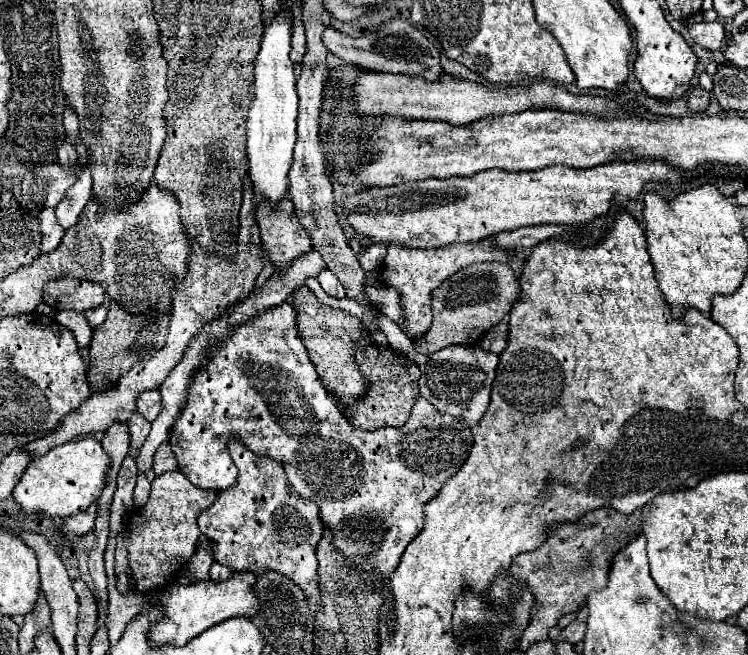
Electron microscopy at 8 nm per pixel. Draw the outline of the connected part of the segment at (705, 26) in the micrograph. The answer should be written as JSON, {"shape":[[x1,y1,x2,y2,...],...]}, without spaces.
{"shape":[[720,21,694,23,694,25,688,25,688,31,696,43,711,51,720,49,725,44,726,37]]}

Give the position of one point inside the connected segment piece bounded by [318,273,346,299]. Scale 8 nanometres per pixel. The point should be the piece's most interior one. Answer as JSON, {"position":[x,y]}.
{"position":[331,285]}

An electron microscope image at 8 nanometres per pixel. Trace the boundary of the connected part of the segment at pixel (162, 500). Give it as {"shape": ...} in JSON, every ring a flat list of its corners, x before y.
{"shape":[[168,471,160,477,157,476,152,481,152,491,150,491,150,501,142,507,142,511,136,511,136,515,130,515,130,545,128,545,128,561,132,569,132,577,136,581,136,591,138,593,150,593,156,587,166,587,174,583,174,575,184,569,184,565,190,561,198,547,198,515,208,509,214,501,218,499,216,491,206,491,194,486,180,471]]}

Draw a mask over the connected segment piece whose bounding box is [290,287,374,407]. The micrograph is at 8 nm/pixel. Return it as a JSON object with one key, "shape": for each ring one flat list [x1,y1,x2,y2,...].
{"shape":[[298,287,292,293,292,307,296,309,296,329,298,337,302,339,310,361,314,363,314,369,318,371,322,383,326,385,328,393,336,397,336,405,352,407,358,399,366,395,366,379,358,369,356,363,356,349,370,347,374,341,370,333,364,329,362,321,356,315,350,315,342,309,332,309,328,305,322,305,316,295,308,287]]}

